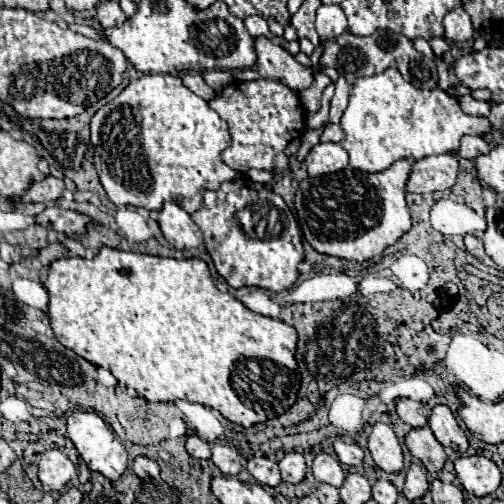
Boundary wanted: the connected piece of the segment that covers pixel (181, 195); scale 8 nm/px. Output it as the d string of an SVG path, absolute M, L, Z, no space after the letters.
M143 74L131 80L117 98L91 118L91 144L95 146L95 168L101 184L115 206L159 210L165 200L171 200L191 214L201 208L203 190L217 190L221 182L239 176L239 172L233 172L221 162L221 152L231 144L225 120L221 120L203 98L185 88L179 76Z

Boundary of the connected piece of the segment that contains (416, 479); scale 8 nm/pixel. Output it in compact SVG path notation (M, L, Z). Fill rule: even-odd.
M413 462L407 470L407 480L405 480L405 486L403 486L403 494L409 502L415 502L419 500L429 488L429 482L427 482L427 476L425 476L425 468L419 464L419 462Z

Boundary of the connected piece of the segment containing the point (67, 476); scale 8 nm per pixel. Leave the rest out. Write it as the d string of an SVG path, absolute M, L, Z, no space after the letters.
M47 450L39 462L39 480L47 490L63 490L75 476L75 466L61 450Z

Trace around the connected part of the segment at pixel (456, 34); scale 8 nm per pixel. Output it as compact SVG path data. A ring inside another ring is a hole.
M455 6L443 18L443 28L445 28L445 38L451 40L451 42L465 42L465 40L469 40L473 36L471 18L461 6Z

